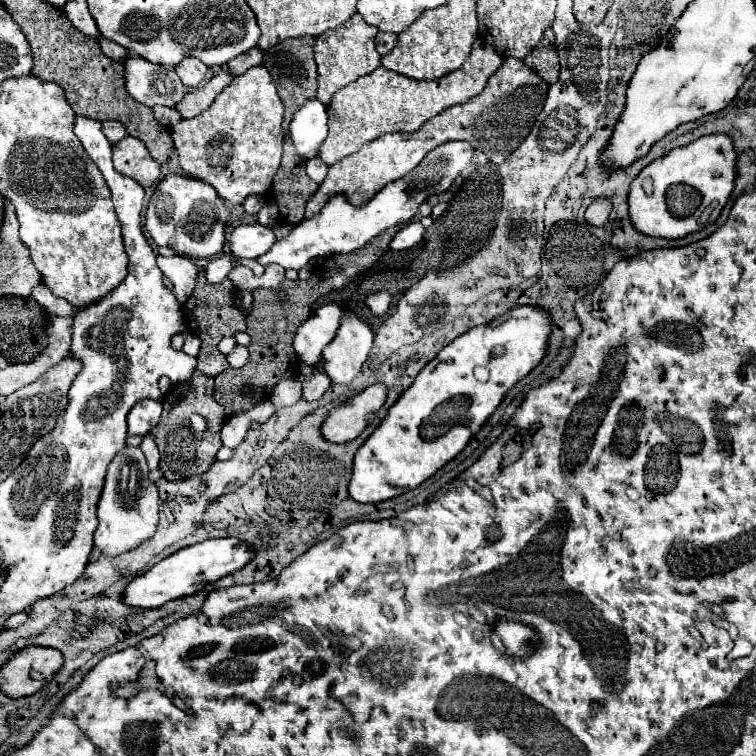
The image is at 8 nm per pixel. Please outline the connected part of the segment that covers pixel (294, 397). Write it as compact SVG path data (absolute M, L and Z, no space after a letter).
M298 378L281 380L268 396L268 400L274 404L276 410L296 404L300 398L302 398L302 385Z

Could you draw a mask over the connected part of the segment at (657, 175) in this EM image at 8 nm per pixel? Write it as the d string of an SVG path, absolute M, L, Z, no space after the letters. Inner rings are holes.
M708 134L686 146L670 150L662 158L656 158L630 184L628 204L630 204L630 220L632 220L634 228L642 234L660 236L660 238L682 238L692 232L704 230L706 224L718 220L722 208L726 206L726 202L734 190L734 180L738 176L736 164L738 164L738 152L728 134ZM644 178L652 180L652 194L646 194L646 190L642 186Z

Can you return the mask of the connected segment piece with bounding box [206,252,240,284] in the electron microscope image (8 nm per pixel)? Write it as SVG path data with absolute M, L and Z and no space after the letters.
M232 252L230 254L222 254L220 258L210 260L210 264L206 266L208 282L212 282L212 284L222 282L238 264L240 264L240 260L236 260L236 256L232 256Z

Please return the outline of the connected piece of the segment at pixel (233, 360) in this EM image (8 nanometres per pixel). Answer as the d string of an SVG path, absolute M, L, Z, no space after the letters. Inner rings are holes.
M236 346L232 354L228 354L228 362L232 368L244 368L244 364L248 364L248 348L246 346Z

